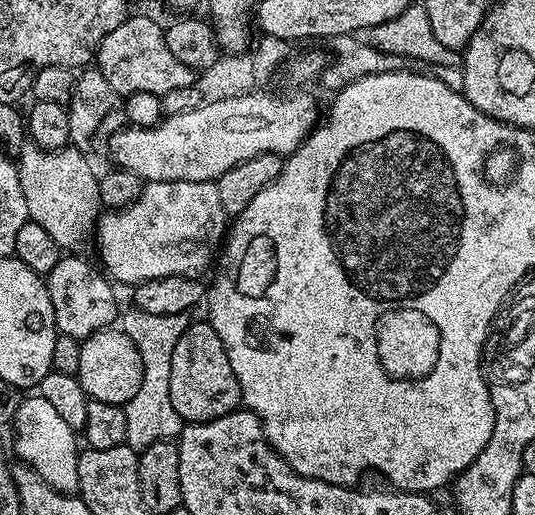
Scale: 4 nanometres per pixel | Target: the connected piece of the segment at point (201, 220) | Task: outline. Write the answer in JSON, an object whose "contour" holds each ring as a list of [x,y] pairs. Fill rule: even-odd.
{"contour":[[[156,181],[155,183],[146,183],[139,195],[130,204],[118,210],[107,210],[105,213],[99,214],[96,224],[98,255],[102,258],[102,263],[100,262],[101,270],[118,285],[121,285],[121,283],[137,285],[139,283],[146,283],[149,279],[173,279],[175,277],[193,279],[195,277],[202,277],[206,270],[208,270],[207,272],[211,270],[212,264],[215,262],[227,234],[228,217],[224,213],[224,205],[220,205],[220,196],[216,193],[216,182],[205,183],[204,181]]]}

